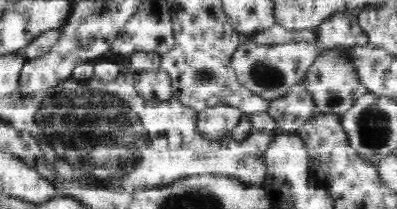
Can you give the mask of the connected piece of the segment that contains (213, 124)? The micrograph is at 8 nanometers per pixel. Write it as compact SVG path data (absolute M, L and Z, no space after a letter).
M213 107L197 113L197 131L206 139L227 137L237 127L239 113L235 107Z

